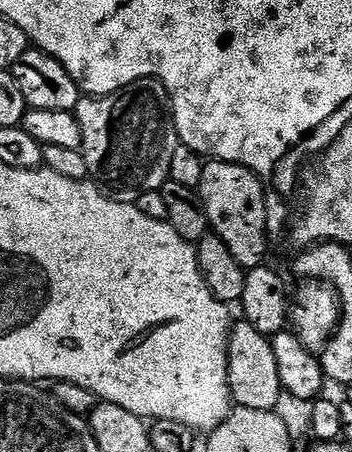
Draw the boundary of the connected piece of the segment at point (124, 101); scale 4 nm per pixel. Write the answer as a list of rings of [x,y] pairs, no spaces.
[[[137,80],[127,88],[107,96],[83,95],[78,101],[76,115],[82,135],[80,151],[88,162],[90,176],[103,189],[114,194],[156,192],[171,179],[173,155],[176,154],[180,141],[178,128],[174,125],[174,110],[170,107],[170,95],[161,80]]]

